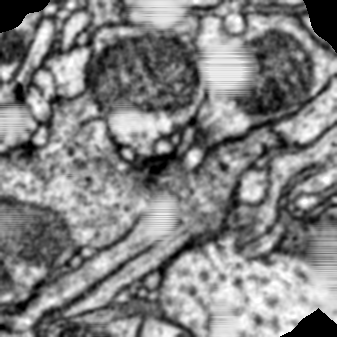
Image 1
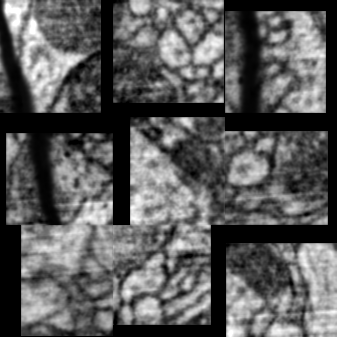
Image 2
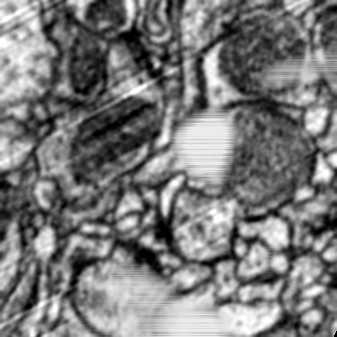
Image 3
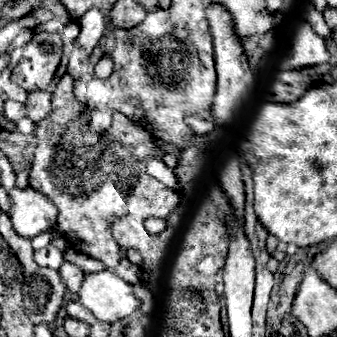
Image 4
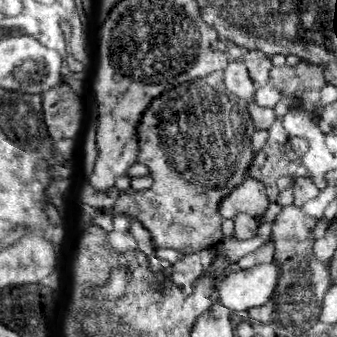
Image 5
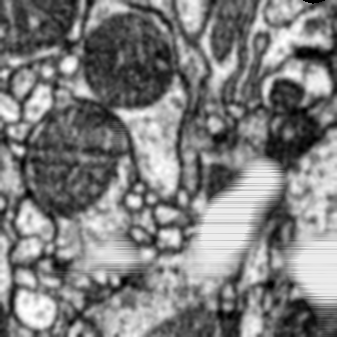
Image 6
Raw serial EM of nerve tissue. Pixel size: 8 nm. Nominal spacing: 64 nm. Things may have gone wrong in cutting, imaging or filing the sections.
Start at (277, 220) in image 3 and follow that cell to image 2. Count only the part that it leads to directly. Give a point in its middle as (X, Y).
(150, 279)

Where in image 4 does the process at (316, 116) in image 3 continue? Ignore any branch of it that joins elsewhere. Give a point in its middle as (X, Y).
(38, 106)

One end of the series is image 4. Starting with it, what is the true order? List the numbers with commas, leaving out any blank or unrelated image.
4, 1, 2, 6, 5, 3

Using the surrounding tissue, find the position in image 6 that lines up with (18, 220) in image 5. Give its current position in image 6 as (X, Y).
(326, 228)

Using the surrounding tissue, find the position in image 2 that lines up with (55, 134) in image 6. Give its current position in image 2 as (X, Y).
(145, 75)

